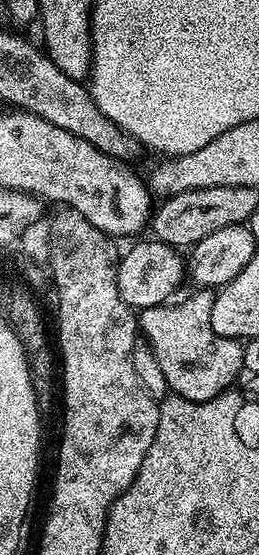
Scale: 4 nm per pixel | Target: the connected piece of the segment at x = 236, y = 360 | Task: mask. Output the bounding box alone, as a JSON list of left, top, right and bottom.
[140,288,243,402]

